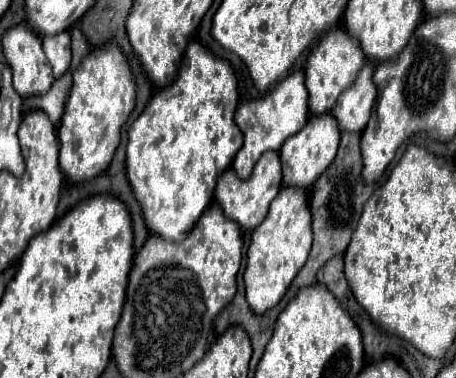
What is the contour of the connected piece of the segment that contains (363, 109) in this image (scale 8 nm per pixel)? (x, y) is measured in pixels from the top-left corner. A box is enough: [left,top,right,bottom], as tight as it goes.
[333,65,375,131]

